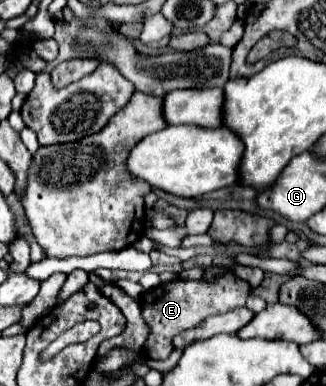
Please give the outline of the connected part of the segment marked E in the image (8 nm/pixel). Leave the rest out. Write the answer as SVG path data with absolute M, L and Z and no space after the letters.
M265 273L265 279L261 283L259 289L249 287L247 281L239 279L237 275L223 275L221 279L217 279L215 283L205 283L205 281L187 281L187 279L173 279L169 283L161 283L157 287L153 287L151 291L145 291L141 295L141 311L145 321L151 327L147 345L145 345L145 355L149 359L167 359L169 353L173 351L171 343L173 337L185 329L191 329L195 323L207 319L209 315L217 315L217 313L227 313L235 307L243 307L249 295L257 295L263 297L267 303L269 301L277 301L279 297L279 287L283 285L283 281L287 281L287 275L275 275L275 273Z

